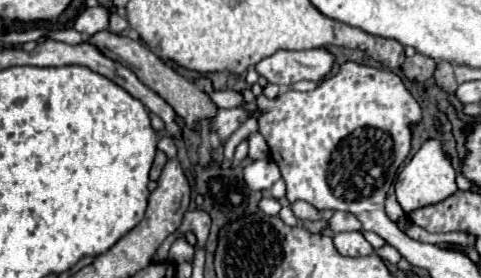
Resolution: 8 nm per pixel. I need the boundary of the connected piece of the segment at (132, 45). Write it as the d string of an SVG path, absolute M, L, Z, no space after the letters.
M101 31L101 33L93 35L93 37L89 37L89 41L95 43L107 57L111 57L113 61L119 61L121 65L125 65L127 69L131 69L139 77L141 83L145 83L149 89L153 89L157 95L161 95L173 107L173 111L185 121L185 125L189 129L197 129L197 125L201 123L201 119L213 121L213 115L217 115L217 105L209 99L209 95L203 89L199 89L195 83L187 81L185 77L177 75L171 67L167 67L157 55L153 55L139 41L135 41L131 37L113 35L109 31Z

